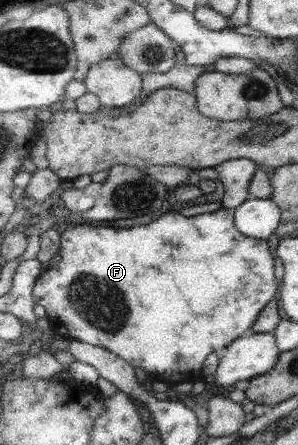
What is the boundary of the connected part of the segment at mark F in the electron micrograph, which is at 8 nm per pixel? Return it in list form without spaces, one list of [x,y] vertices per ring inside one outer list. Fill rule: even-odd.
[[[174,207],[156,220],[150,221],[143,227],[133,226],[133,229],[117,229],[113,227],[96,227],[91,229],[84,222],[78,222],[72,229],[62,234],[62,259],[54,267],[42,273],[34,287],[34,300],[37,305],[44,307],[51,329],[65,338],[73,338],[95,347],[105,347],[126,359],[133,367],[140,367],[149,373],[150,377],[168,384],[195,383],[203,375],[205,361],[211,353],[220,354],[234,339],[241,336],[243,331],[255,323],[263,306],[275,295],[277,283],[273,279],[273,257],[267,249],[266,240],[243,236],[234,223],[234,210],[219,209],[216,212],[197,214],[196,216],[181,215]]]

